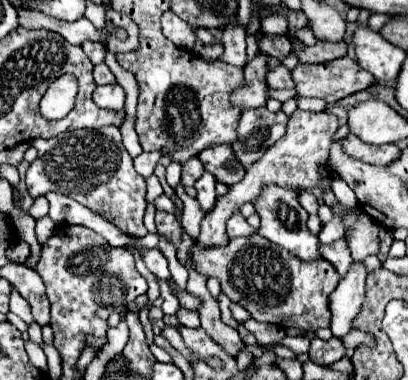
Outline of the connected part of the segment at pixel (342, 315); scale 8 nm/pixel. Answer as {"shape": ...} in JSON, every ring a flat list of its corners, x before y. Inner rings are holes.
{"shape":[[354,261,346,277,340,279,338,287,330,295,332,325,330,331,334,337,344,337,352,331,352,321,358,315,364,301,364,279,366,267,362,261]]}

